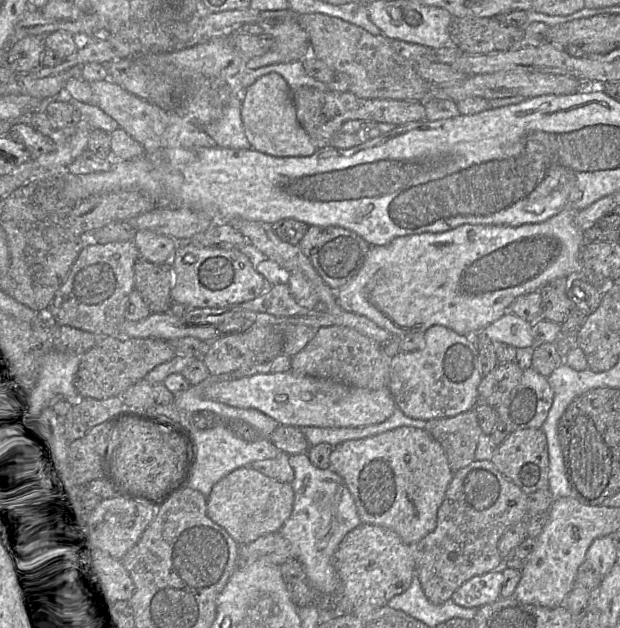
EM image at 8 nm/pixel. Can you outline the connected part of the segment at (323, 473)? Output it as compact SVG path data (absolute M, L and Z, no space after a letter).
M308 451L290 455L289 463L294 469L294 503L292 513L279 533L294 547L294 558L302 562L312 585L322 594L336 596L340 592L340 578L333 565L334 554L344 537L362 523L355 501L344 480L330 468L321 469L315 466L308 456Z

